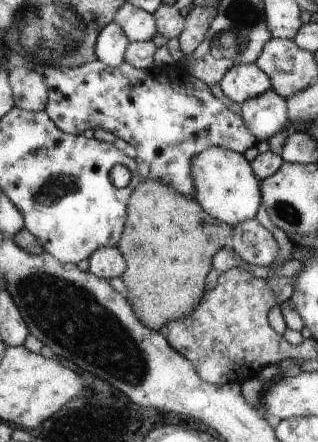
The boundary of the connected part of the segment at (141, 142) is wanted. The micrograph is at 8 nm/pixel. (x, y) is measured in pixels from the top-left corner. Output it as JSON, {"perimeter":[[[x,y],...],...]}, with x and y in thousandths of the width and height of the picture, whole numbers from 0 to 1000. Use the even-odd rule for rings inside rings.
{"perimeter":[[[289,138],[239,154],[176,156],[145,149],[135,167],[151,197],[151,226],[138,251],[198,301],[255,305],[270,292],[327,292],[428,335],[425,364],[437,373],[437,400],[453,410],[497,410],[535,421],[563,441],[613,448],[616,412],[607,400],[607,362],[657,335],[708,335],[767,348],[811,326],[764,265],[711,242],[667,215],[648,186],[604,172],[569,147],[425,154],[403,140],[352,154],[324,140]]]}

